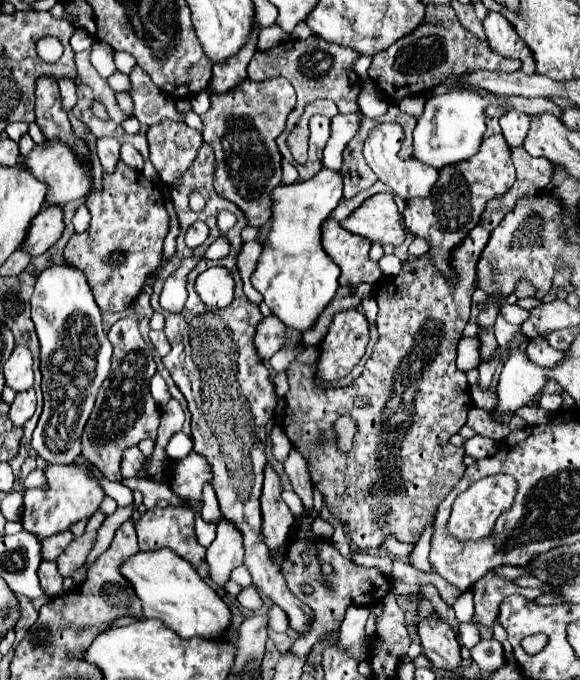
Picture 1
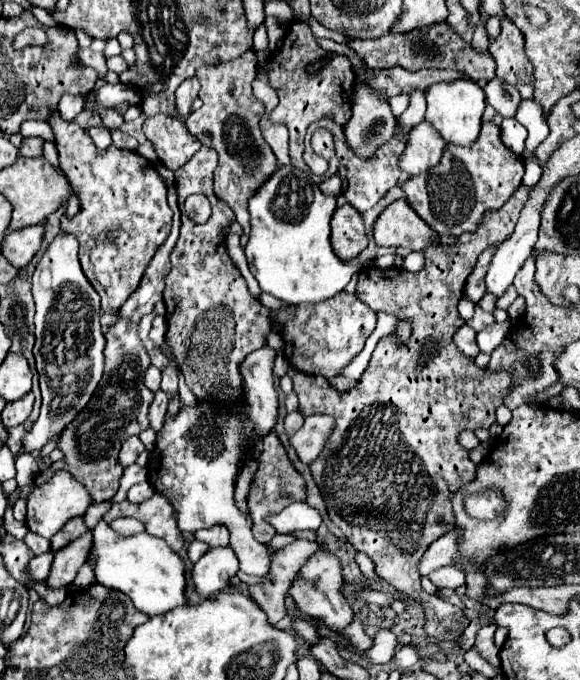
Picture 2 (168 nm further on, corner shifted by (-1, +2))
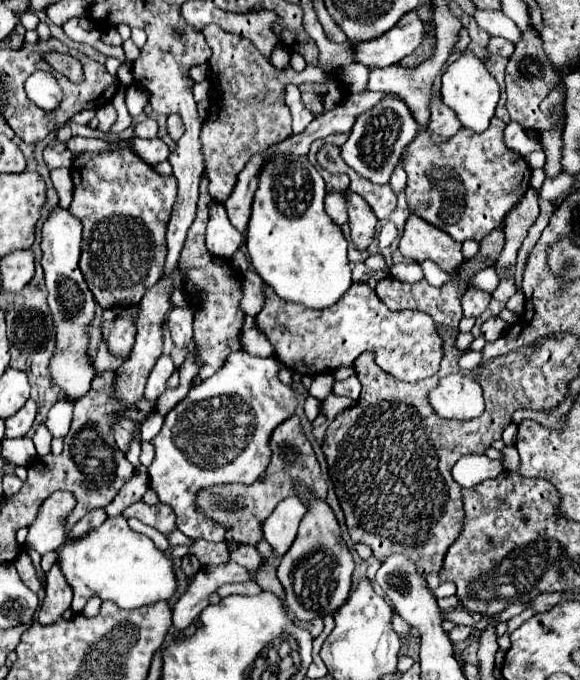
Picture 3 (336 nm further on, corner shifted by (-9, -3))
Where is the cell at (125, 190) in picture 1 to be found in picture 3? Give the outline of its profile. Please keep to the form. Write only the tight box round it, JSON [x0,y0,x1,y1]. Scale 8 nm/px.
[69,151,177,307]

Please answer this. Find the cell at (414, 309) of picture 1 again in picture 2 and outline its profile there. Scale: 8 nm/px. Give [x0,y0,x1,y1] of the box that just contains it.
[287,184,533,640]

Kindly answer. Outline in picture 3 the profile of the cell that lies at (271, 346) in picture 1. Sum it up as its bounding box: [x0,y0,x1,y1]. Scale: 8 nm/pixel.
[147,351,297,541]

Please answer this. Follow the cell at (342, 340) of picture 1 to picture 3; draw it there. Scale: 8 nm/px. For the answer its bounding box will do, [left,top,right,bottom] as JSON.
[255,281,443,381]

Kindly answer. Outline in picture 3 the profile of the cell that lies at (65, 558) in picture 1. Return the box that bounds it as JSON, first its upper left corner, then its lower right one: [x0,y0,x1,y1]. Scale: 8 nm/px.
[37,563,71,625]

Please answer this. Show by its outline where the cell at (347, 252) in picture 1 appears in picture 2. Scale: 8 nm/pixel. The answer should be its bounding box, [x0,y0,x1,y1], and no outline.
[331,204,367,262]

